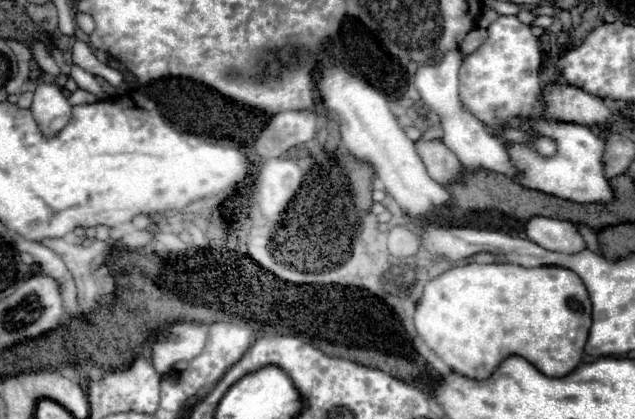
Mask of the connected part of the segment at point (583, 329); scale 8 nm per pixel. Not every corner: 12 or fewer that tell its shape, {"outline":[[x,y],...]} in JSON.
{"outline":[[468,263],[426,283],[414,325],[464,377],[508,355],[582,359],[570,269]]}

